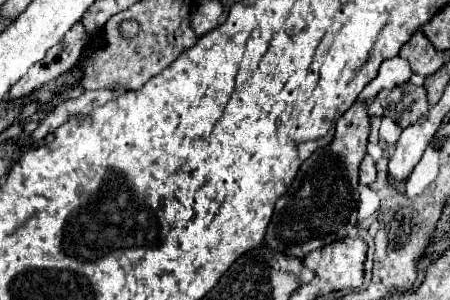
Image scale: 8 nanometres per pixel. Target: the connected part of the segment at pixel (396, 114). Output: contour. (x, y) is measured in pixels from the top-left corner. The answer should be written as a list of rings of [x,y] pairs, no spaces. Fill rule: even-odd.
[[[410,81],[396,85],[394,89],[380,89],[376,99],[384,109],[382,117],[390,117],[402,129],[416,123],[428,111],[426,89],[416,87]],[[398,87],[402,89],[398,91]]]

